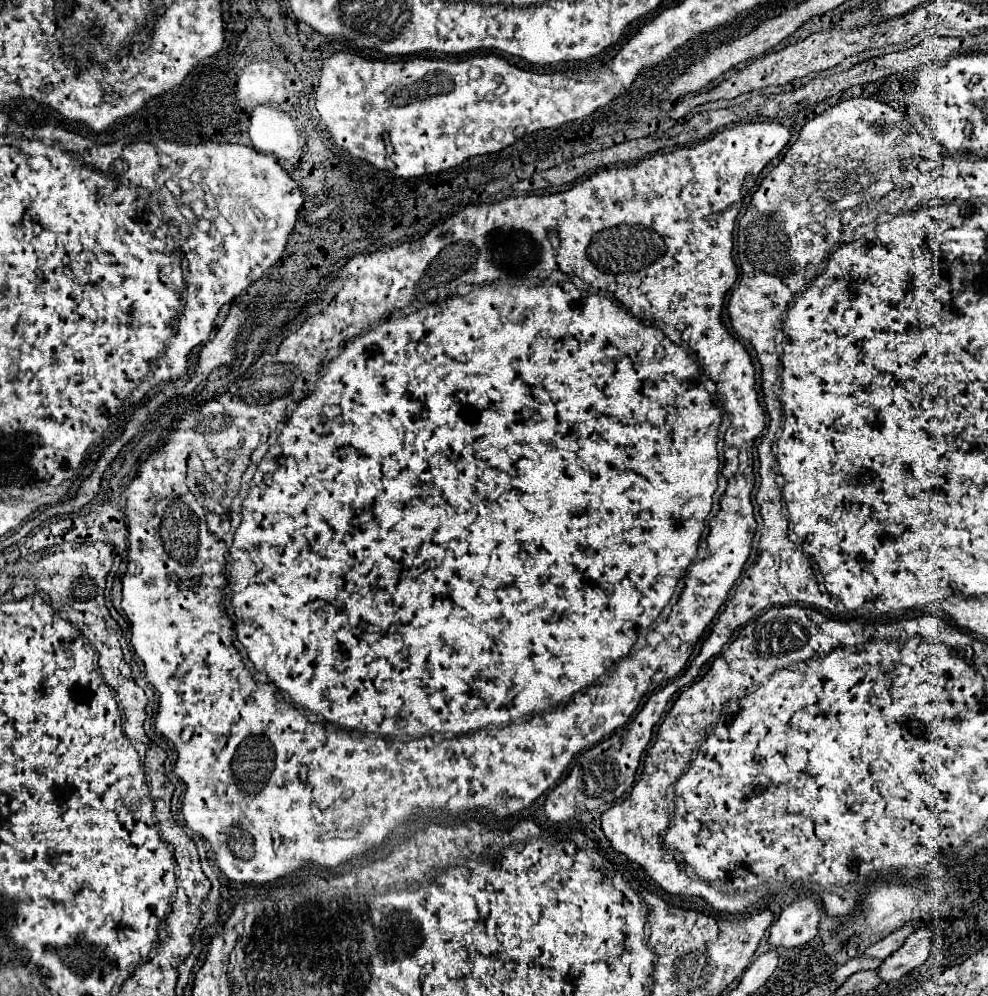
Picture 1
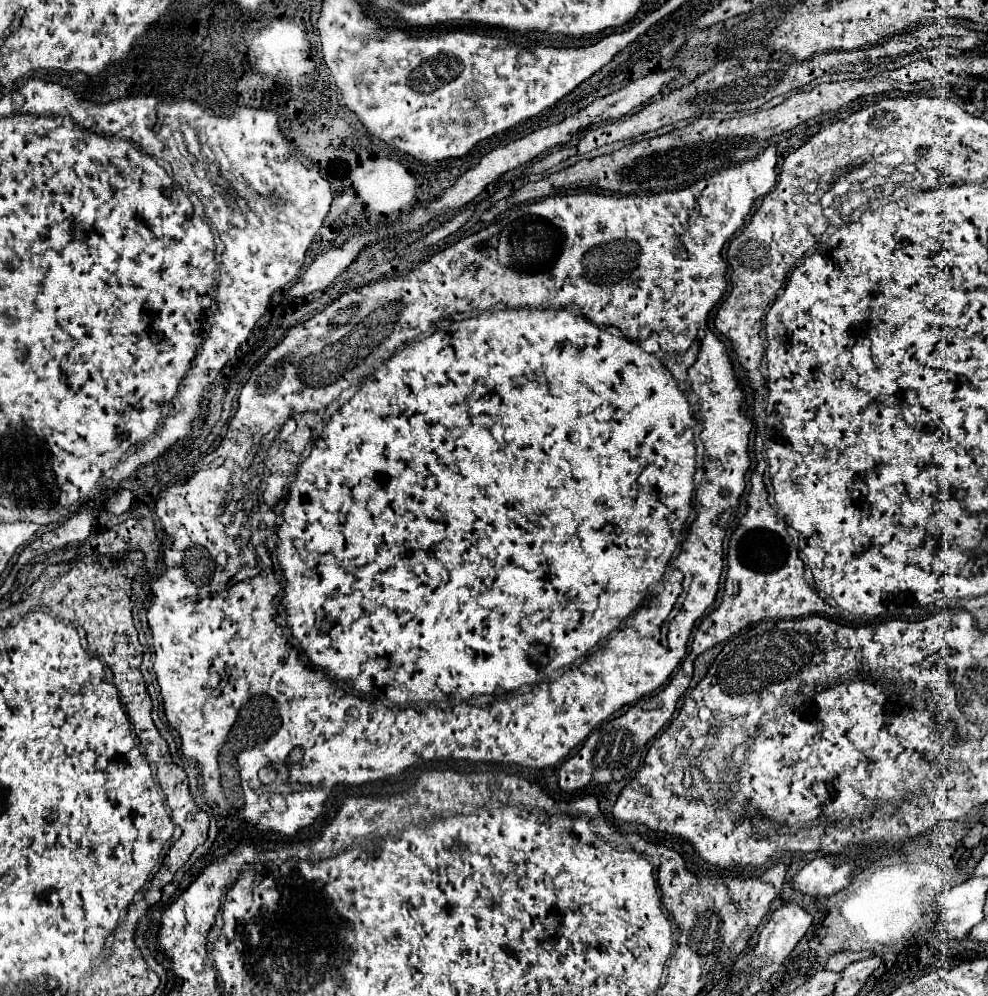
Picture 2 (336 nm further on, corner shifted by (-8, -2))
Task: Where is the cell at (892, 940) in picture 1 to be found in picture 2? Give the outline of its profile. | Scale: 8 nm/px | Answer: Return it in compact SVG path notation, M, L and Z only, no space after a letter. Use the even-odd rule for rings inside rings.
M842 951L842 953L834 953L834 955L830 955L830 959L828 959L824 969L828 969L828 971L842 971L846 965L850 965L854 961L860 961L860 959L866 959L870 955L872 955L870 951L858 951L858 953Z

